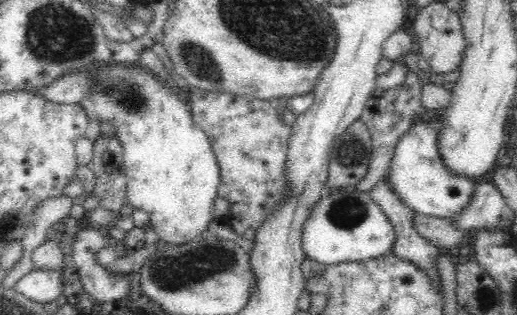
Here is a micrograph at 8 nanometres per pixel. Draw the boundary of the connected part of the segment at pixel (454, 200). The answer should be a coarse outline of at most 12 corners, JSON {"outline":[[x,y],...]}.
{"outline":[[420,120],[398,140],[394,192],[424,216],[447,218],[472,200],[476,178],[438,151],[438,126]]}

